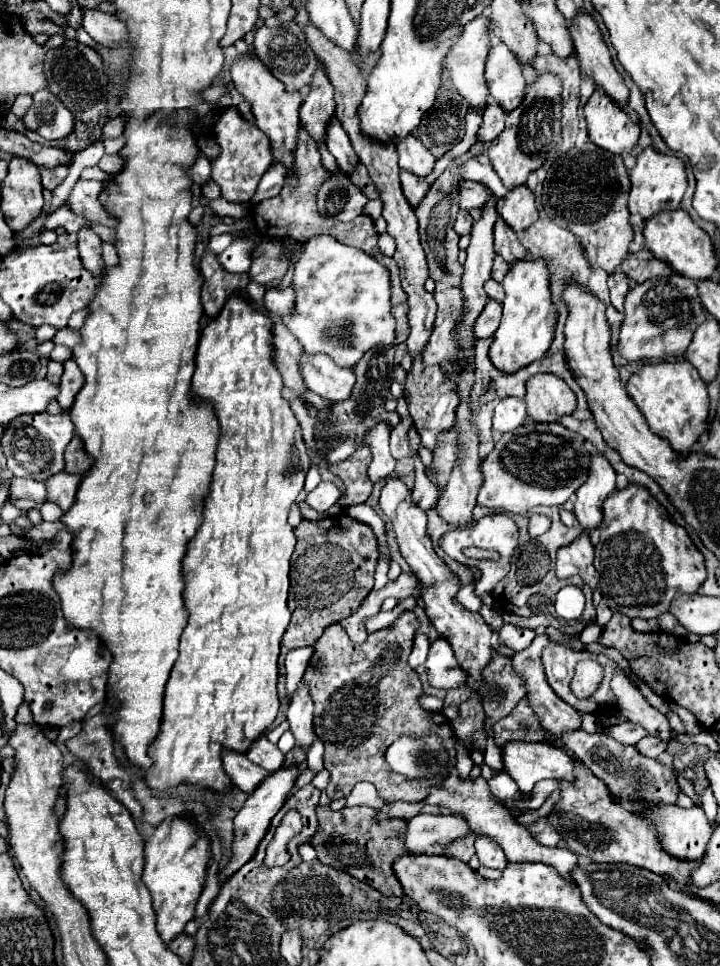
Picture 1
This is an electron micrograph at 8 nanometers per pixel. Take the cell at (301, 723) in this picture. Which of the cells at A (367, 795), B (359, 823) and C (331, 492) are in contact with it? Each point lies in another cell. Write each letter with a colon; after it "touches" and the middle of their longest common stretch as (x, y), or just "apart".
A: apart
B: apart
C: apart

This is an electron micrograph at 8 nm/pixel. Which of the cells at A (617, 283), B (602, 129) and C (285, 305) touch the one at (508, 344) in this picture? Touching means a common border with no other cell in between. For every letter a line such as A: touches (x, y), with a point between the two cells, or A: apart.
A: apart
B: apart
C: apart

